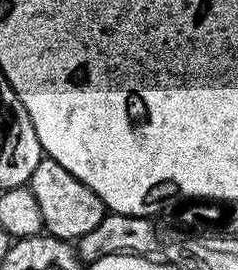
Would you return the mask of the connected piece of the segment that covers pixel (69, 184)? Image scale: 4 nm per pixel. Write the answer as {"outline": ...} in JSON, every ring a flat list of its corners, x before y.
{"outline":[[44,156,37,164,37,168,33,168,33,176,29,185,38,207,41,208,44,231,50,237,78,240,81,236,85,236,85,232,101,224,105,213,101,196,97,196,93,188,81,184,81,180,73,176,73,172,65,172,65,168,57,164,57,160]]}

